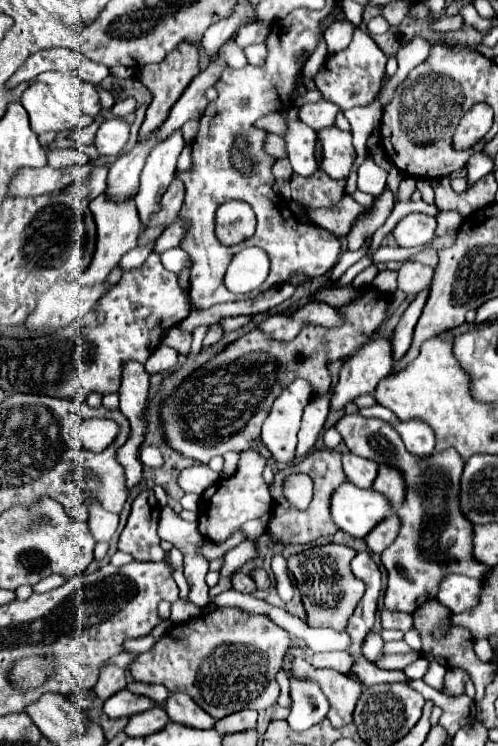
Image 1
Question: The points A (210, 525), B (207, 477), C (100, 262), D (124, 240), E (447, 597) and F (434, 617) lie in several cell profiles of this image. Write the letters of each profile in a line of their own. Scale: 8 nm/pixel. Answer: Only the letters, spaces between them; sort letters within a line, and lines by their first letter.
A
B
C D
E
F

